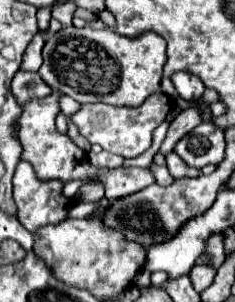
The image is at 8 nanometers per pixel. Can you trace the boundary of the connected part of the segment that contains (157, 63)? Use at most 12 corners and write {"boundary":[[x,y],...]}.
{"boundary":[[69,25],[39,75],[79,103],[137,107],[161,89],[157,33]]}

